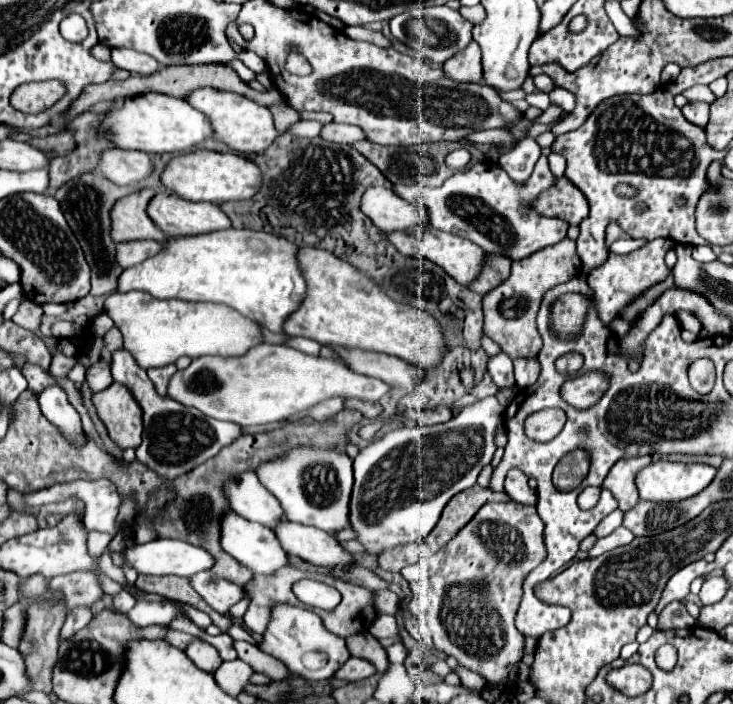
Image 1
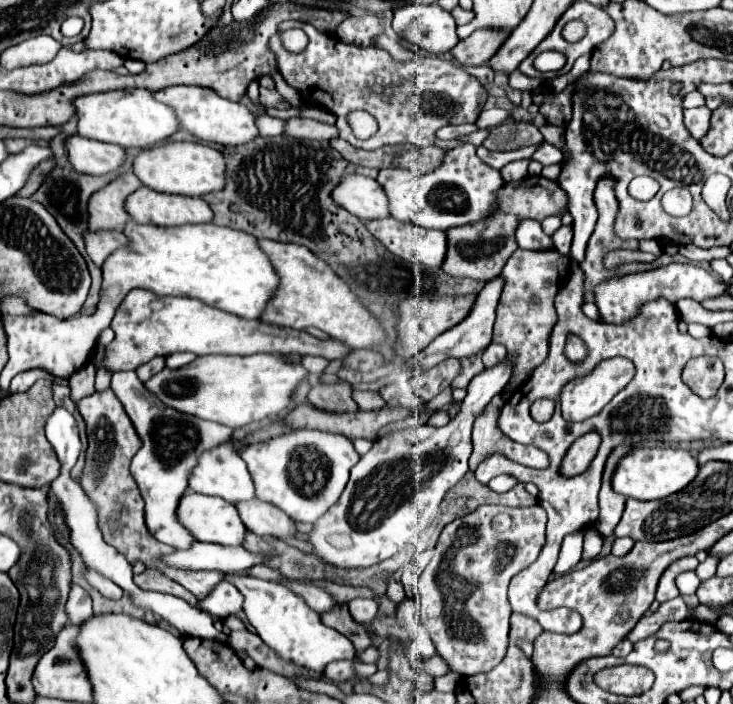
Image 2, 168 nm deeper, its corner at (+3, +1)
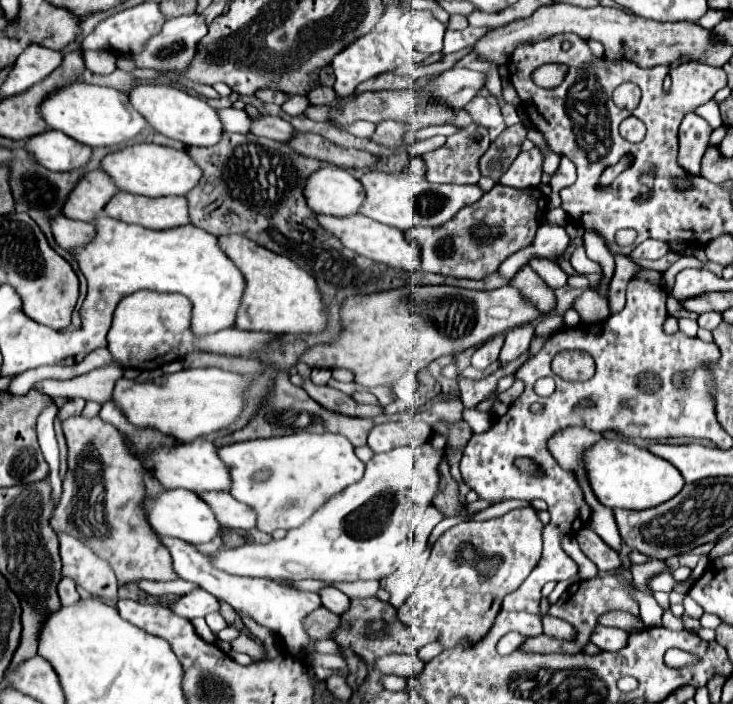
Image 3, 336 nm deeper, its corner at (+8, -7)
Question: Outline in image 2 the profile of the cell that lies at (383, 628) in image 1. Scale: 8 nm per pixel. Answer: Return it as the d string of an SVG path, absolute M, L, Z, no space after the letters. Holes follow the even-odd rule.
M357 598L351 600L349 604L349 612L355 618L355 622L367 626L373 624L377 620L377 612L379 612L379 604L375 600L365 600L365 598Z

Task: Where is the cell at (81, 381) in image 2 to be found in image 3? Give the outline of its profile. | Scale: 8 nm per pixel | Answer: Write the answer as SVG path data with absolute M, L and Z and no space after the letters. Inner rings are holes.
M72 398L72 400L68 400L60 410L58 410L58 420L66 420L66 418L70 418L70 416L76 416L76 414L80 414L82 412L82 408L84 408L84 400L82 398Z

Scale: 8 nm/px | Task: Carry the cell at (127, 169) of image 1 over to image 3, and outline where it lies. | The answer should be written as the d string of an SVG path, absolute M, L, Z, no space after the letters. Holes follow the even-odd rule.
M46 130L38 136L32 136L24 142L24 150L30 152L40 166L56 172L78 170L90 160L88 146L76 142L74 138L58 130Z

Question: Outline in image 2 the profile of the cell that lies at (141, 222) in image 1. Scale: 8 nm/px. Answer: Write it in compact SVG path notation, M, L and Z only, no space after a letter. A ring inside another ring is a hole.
M129 172L111 182L111 186L105 186L105 190L99 190L99 194L93 194L89 206L89 230L99 232L125 228L125 224L131 220L129 212L125 210L125 200L141 186L143 182Z

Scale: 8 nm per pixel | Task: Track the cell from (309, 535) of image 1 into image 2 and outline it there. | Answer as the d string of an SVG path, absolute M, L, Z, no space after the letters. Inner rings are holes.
M255 500L255 502L243 502L243 506L237 506L237 510L239 516L243 518L243 524L257 536L273 536L279 540L297 536L295 520L283 514L283 510L279 510L277 506Z

